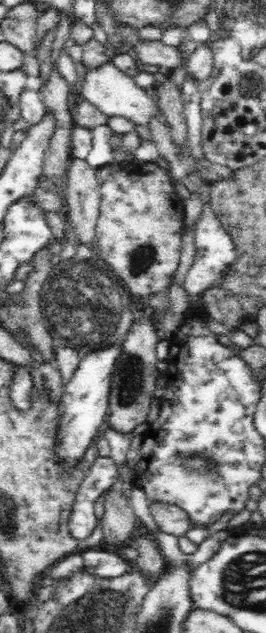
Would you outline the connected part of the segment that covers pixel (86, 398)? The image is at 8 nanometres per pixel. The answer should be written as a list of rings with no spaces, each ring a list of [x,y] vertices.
[[[116,345],[91,351],[80,361],[70,381],[64,383],[64,393],[59,402],[62,411],[62,434],[58,443],[58,451],[64,461],[80,463],[84,460],[91,441],[99,437],[100,425],[104,423],[104,417],[108,413],[112,371],[115,370],[115,363],[122,351],[123,347]]]

